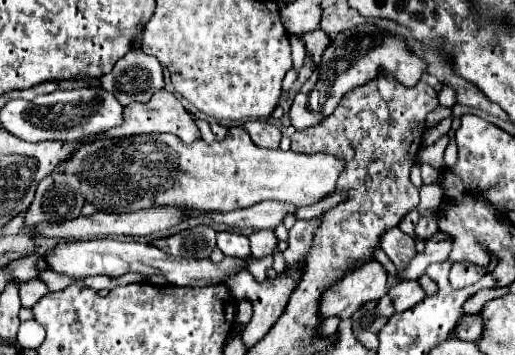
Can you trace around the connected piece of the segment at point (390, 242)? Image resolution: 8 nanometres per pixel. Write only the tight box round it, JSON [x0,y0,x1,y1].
[380,227,416,269]

